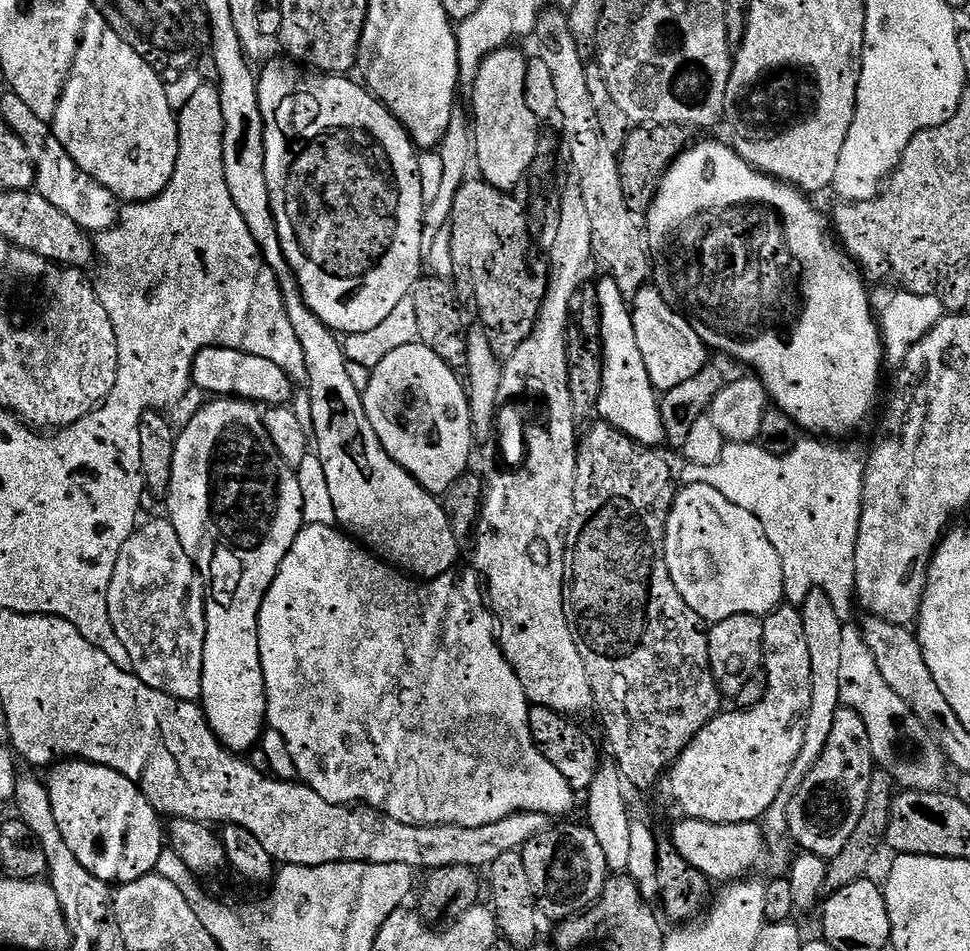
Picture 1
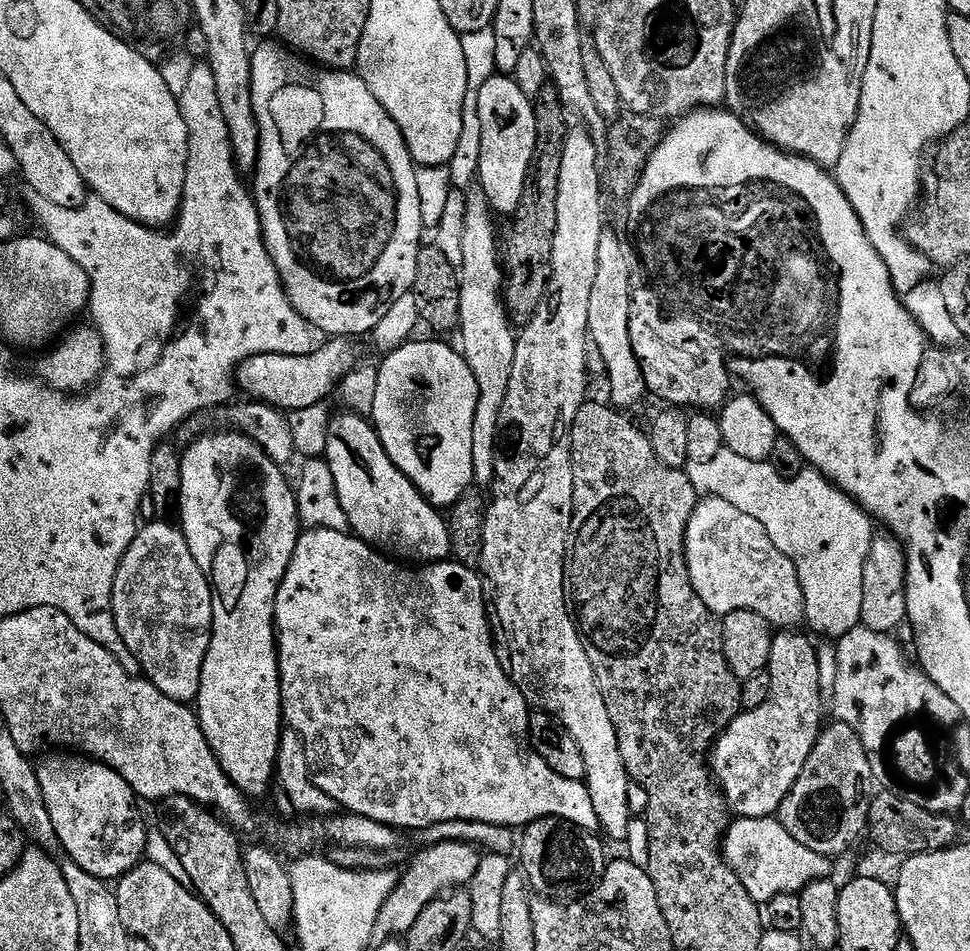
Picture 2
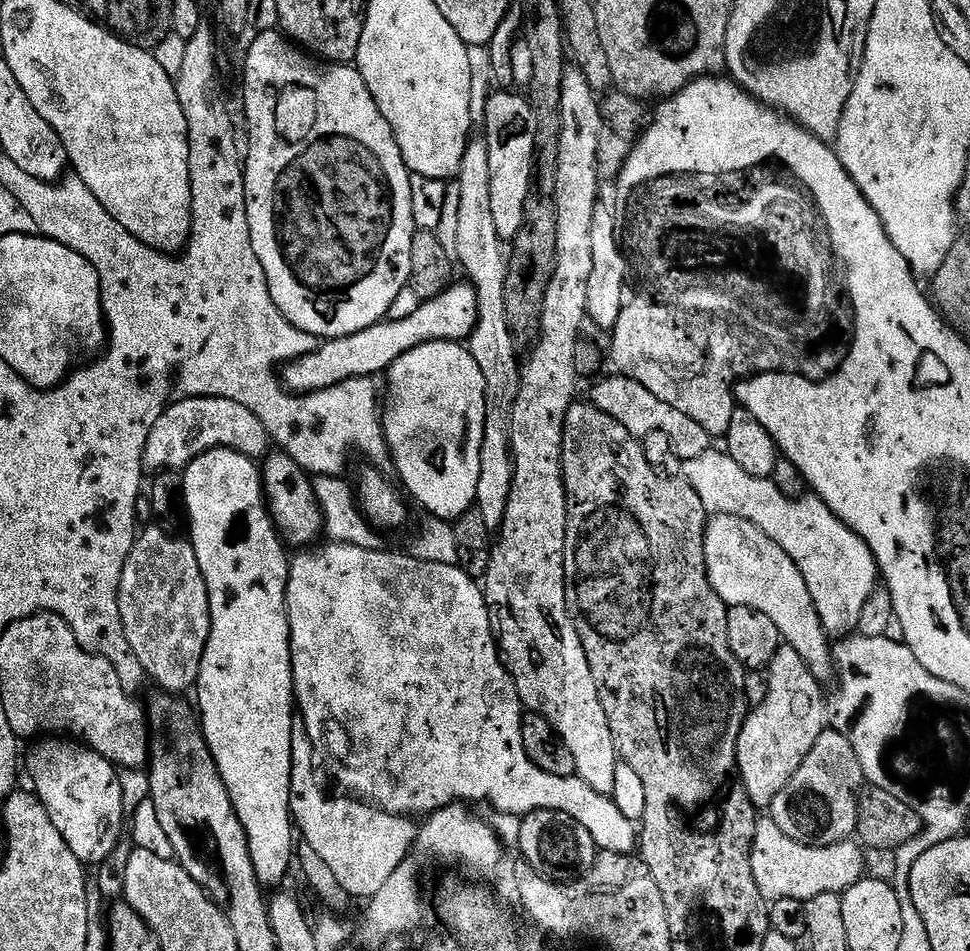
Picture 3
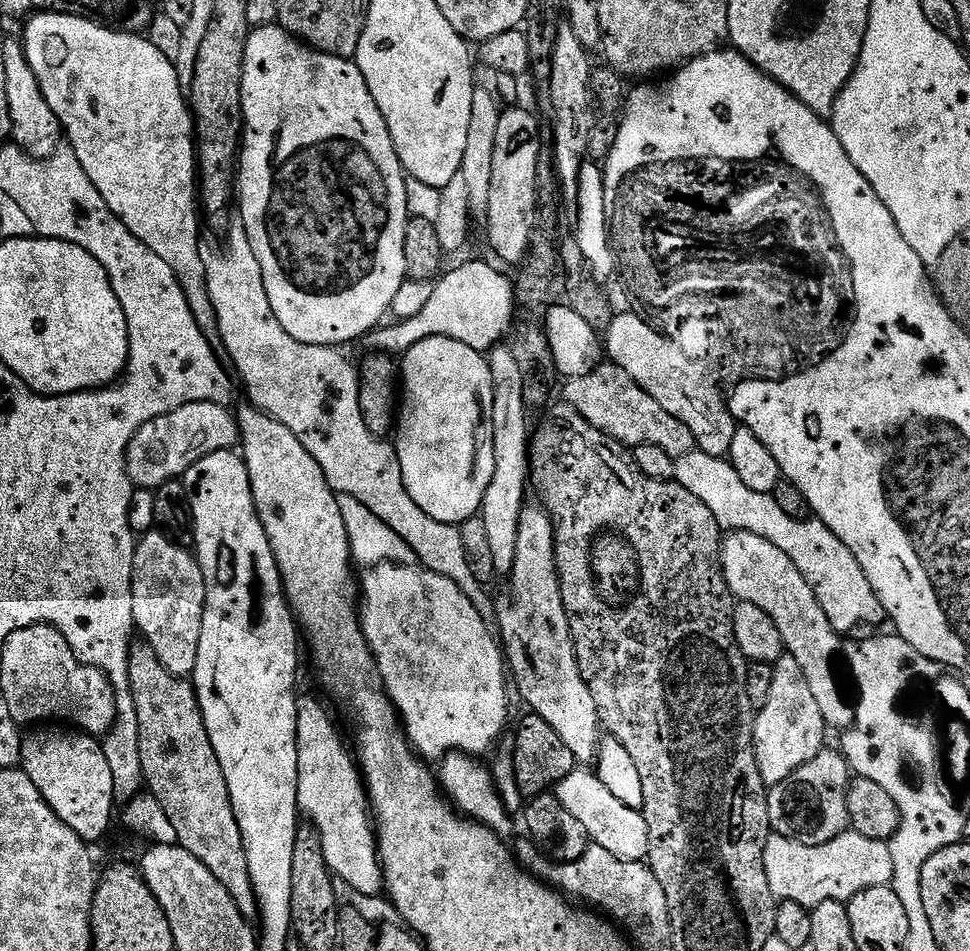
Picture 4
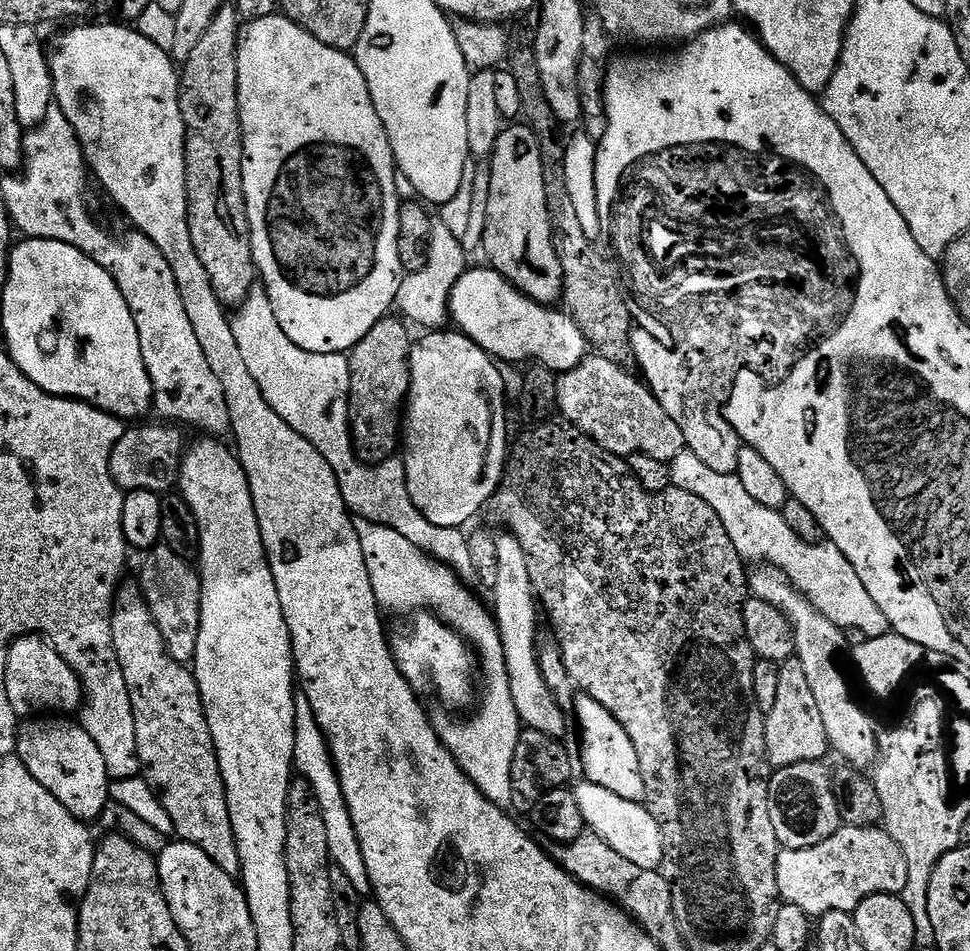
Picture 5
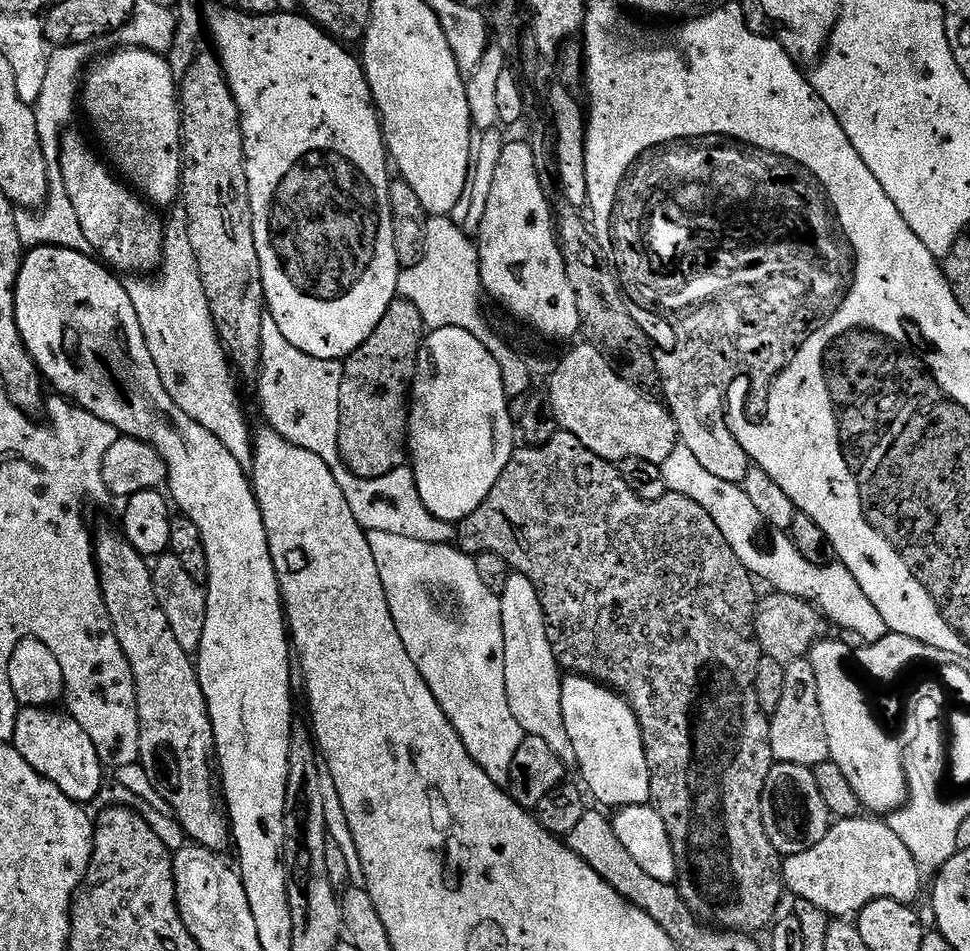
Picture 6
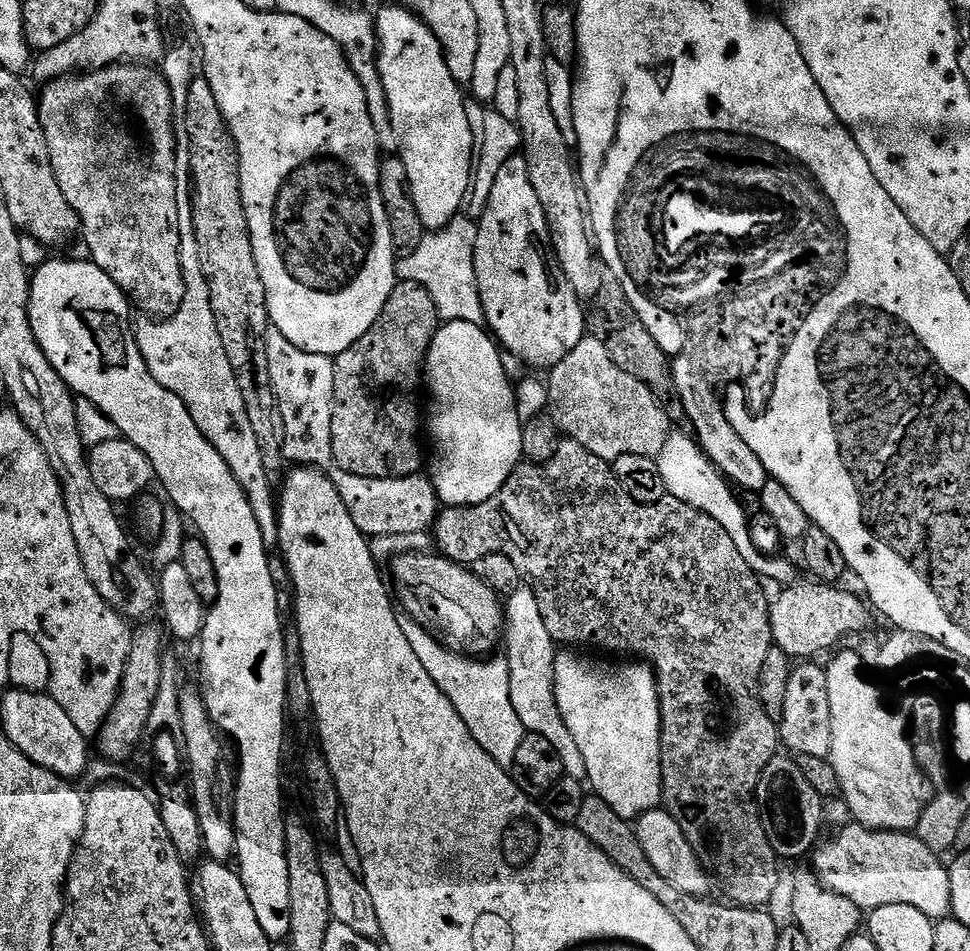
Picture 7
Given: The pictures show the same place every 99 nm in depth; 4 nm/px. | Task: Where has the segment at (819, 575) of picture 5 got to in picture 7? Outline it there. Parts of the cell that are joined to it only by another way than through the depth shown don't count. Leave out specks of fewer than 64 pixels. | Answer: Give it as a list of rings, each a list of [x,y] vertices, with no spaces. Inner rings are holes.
[[[669,431],[666,446],[662,446],[660,455],[655,457],[658,470],[662,470],[662,482],[666,482],[666,493],[673,500],[681,500],[694,506],[702,514],[710,514],[730,538],[734,538],[734,546],[738,546],[742,558],[755,570],[756,575],[764,580],[776,580],[781,586],[787,586],[797,579],[796,568],[788,560],[779,560],[776,556],[763,556],[752,541],[752,532],[748,529],[748,516],[742,505],[736,501],[737,493],[733,485],[721,476],[715,466],[701,450],[699,443],[687,431]]]

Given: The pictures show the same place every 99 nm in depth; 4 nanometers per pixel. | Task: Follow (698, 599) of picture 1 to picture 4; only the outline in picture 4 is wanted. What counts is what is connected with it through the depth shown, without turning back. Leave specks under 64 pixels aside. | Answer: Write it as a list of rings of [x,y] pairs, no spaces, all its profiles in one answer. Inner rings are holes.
[[[749,532],[731,533],[722,544],[722,563],[724,577],[728,588],[737,601],[758,606],[758,610],[766,610],[774,622],[780,635],[780,643],[802,666],[802,674],[806,674],[806,682],[810,682],[810,690],[818,702],[818,710],[822,710],[822,718],[829,729],[847,730],[856,720],[851,703],[844,701],[840,693],[840,684],[832,673],[832,659],[840,648],[841,633],[830,626],[830,618],[822,610],[814,590],[806,582],[806,578],[790,562],[778,546],[766,542],[766,538],[758,538]]]

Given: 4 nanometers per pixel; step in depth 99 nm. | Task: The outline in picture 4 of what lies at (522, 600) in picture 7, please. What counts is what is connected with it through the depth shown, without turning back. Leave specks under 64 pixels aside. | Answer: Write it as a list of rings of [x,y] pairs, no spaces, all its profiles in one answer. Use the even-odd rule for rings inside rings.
[[[497,346],[487,353],[490,374],[494,382],[494,478],[486,486],[486,498],[479,516],[486,522],[486,535],[494,553],[497,577],[507,577],[514,566],[514,550],[518,550],[518,522],[526,503],[524,491],[530,488],[530,428],[529,408],[522,398],[522,370],[514,358],[511,347]]]

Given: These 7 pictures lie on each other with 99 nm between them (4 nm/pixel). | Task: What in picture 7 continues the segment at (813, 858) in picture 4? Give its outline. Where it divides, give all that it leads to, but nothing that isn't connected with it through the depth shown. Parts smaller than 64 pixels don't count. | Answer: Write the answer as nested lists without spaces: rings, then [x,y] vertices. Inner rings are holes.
[[[855,822],[849,823],[849,828],[844,828],[824,849],[821,847],[815,853],[816,868],[814,867],[814,875],[820,879],[824,887],[829,888],[834,894],[838,894],[842,898],[850,898],[850,902],[854,902],[854,906],[858,906],[862,910],[871,910],[878,906],[890,906],[897,904],[898,906],[914,906],[914,910],[922,910],[922,914],[926,914],[933,922],[939,922],[949,915],[952,911],[952,899],[950,898],[950,880],[948,878],[948,868],[943,864],[941,857],[932,849],[927,848],[920,839],[911,831],[907,832],[875,832],[873,828],[863,828],[861,824]]]

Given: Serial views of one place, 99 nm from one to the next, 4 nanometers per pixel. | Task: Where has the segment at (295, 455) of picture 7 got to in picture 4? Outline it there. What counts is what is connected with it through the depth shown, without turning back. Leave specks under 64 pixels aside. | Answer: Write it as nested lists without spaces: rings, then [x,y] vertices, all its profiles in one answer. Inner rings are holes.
[[[237,227],[231,228],[227,229],[228,241],[224,248],[204,252],[204,265],[210,302],[216,311],[218,336],[224,339],[224,348],[252,399],[249,400],[251,407],[282,422],[282,426],[310,450],[310,458],[322,466],[322,474],[326,474],[326,482],[333,492],[358,498],[366,510],[382,518],[382,522],[414,550],[417,561],[427,571],[450,578],[484,617],[495,617],[498,608],[488,597],[489,589],[474,578],[470,562],[466,562],[459,527],[430,518],[430,514],[410,498],[395,443],[366,430],[357,365],[352,365],[339,347],[303,344],[282,330],[282,322],[274,318],[270,298],[266,298],[262,266],[258,266],[258,258],[254,258],[250,238],[240,236]]]

